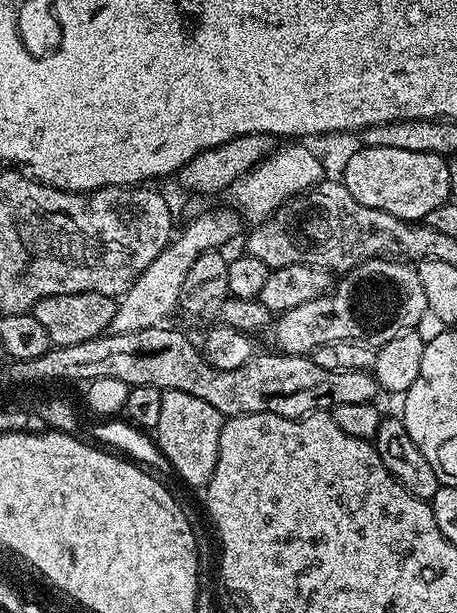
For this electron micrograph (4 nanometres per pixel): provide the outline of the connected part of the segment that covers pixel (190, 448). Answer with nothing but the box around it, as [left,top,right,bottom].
[154,391,224,489]

